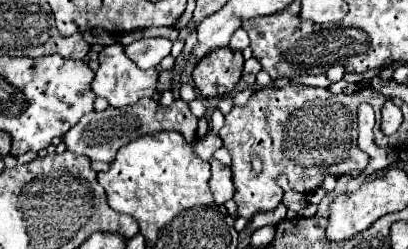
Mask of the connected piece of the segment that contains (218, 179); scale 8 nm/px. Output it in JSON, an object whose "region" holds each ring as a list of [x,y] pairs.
{"region":[[[209,159],[211,163],[211,179],[209,179],[209,187],[213,191],[215,203],[225,205],[233,193],[235,193],[235,185],[233,185],[233,177],[231,177],[231,167],[223,165],[217,159]]]}

